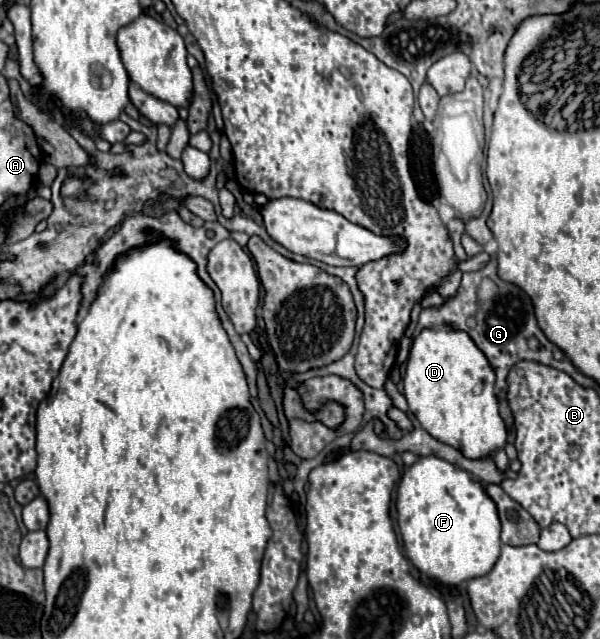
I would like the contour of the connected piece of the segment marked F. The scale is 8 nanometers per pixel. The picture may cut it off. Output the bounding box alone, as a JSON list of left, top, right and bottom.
[395,457,501,587]

